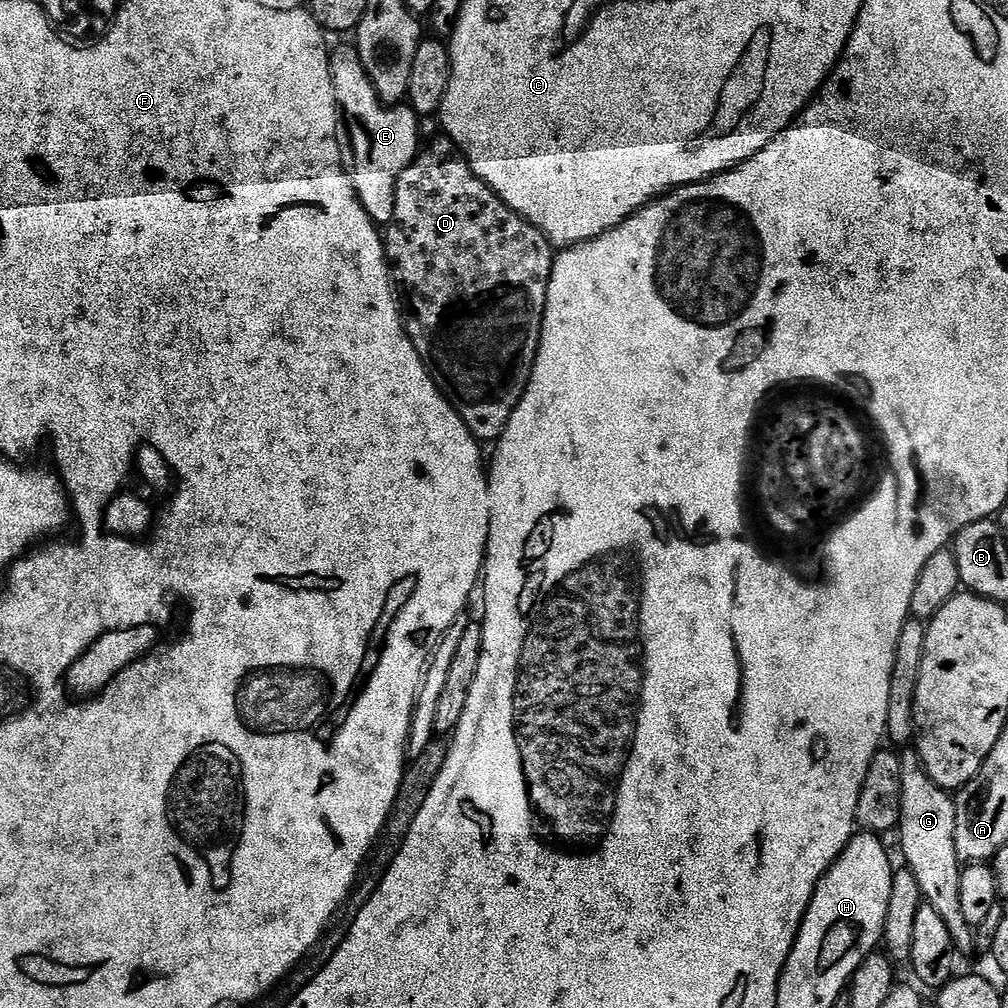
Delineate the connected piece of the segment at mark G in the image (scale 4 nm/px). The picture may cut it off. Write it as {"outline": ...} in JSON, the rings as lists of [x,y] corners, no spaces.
{"outline":[[[903,753],[902,810],[900,811],[900,848],[905,864],[919,884],[921,897],[927,907],[942,917],[950,932],[953,947],[960,953],[975,951],[973,927],[963,917],[961,902],[962,861],[957,857],[954,846],[956,829],[956,801],[945,789],[939,788],[924,771],[917,753]]]}

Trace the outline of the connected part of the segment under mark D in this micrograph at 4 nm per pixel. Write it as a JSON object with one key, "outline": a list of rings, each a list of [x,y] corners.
{"outline":[[[439,138],[428,149],[426,147],[416,159],[404,169],[397,180],[396,197],[390,202],[392,221],[388,224],[388,233],[384,236],[383,255],[390,261],[390,271],[398,303],[402,309],[404,329],[408,331],[414,350],[422,358],[426,370],[440,387],[440,392],[454,406],[454,410],[466,422],[473,436],[481,442],[495,442],[500,439],[502,430],[506,430],[506,422],[510,422],[510,414],[522,402],[522,394],[526,394],[526,386],[532,380],[532,371],[536,365],[536,355],[540,349],[540,331],[544,325],[544,311],[548,297],[548,280],[552,277],[554,245],[545,238],[526,218],[519,216],[478,174],[474,174],[472,165],[465,160],[453,140]]]}

